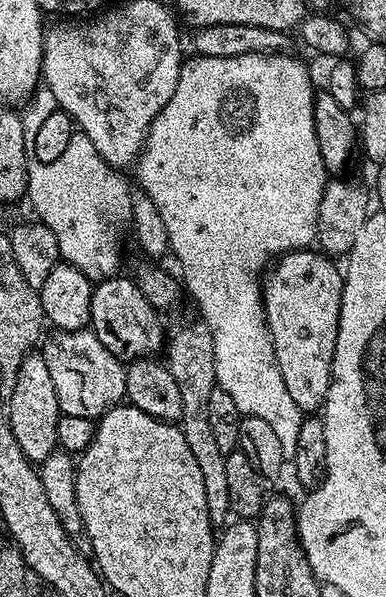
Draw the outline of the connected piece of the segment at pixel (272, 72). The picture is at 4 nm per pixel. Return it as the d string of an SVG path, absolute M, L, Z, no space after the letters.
M278 52L276 54L248 54L247 56L193 56L193 59L182 61L181 71L179 72L179 84L175 84L175 92L171 92L171 100L167 100L165 107L159 112L159 116L155 116L153 123L149 125L149 135L145 138L145 146L141 150L141 156L135 163L135 171L137 170L137 182L141 185L140 193L144 197L149 198L155 204L155 208L159 212L159 216L163 216L163 224L167 227L167 240L172 257L177 257L177 262L181 265L180 277L183 279L184 289L191 297L197 301L197 306L201 309L200 319L207 324L207 328L211 332L211 340L215 344L215 376L220 390L227 392L227 396L231 396L231 400L235 400L235 408L239 408L239 412L246 418L258 418L267 423L275 432L275 436L279 436L279 444L283 448L283 456L286 460L292 460L295 456L295 444L299 441L299 424L303 417L303 411L299 408L299 404L295 404L295 400L291 400L291 395L287 392L287 384L283 384L283 376L279 372L279 364L275 360L275 348L273 341L269 335L269 325L265 319L265 299L263 297L263 275L266 273L267 267L271 260L276 259L282 254L290 254L292 250L303 250L314 245L317 237L317 217L319 216L319 204L323 198L325 185L327 183L327 171L323 164L323 156L319 156L319 140L315 140L315 120L313 119L313 95L315 87L309 79L309 70L297 58L292 58L292 53Z

